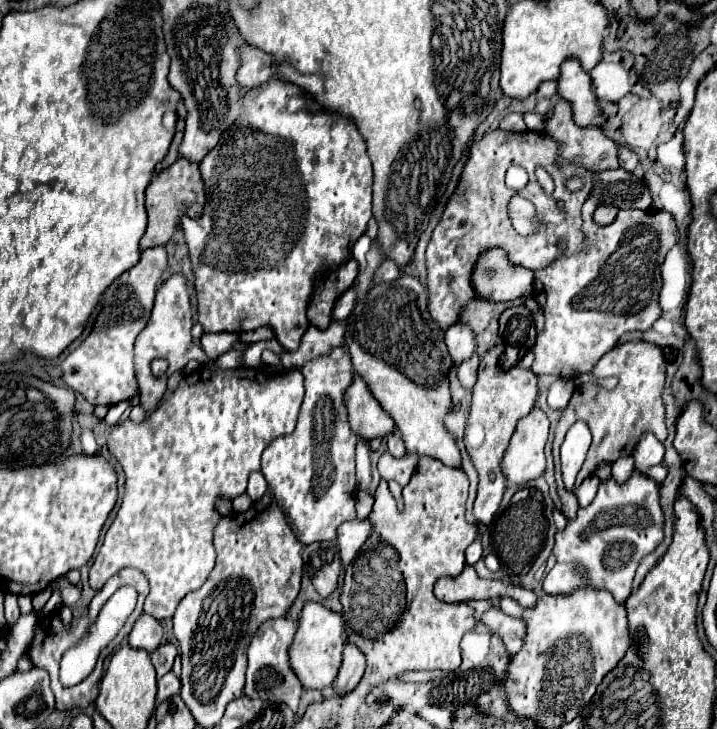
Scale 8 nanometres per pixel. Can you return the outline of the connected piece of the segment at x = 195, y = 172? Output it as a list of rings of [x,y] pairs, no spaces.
[[[179,158],[175,164],[171,164],[169,168],[161,170],[157,176],[153,176],[149,188],[147,188],[147,214],[149,214],[149,222],[147,222],[147,232],[143,234],[139,248],[147,250],[153,246],[165,246],[181,216],[189,214],[189,216],[199,216],[199,212],[205,206],[205,186],[199,174],[199,166],[193,162],[187,162],[185,158]]]

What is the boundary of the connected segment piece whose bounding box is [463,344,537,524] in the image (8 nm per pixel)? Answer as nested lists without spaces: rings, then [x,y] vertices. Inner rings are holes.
[[[503,344],[493,346],[483,358],[479,366],[479,380],[473,388],[473,404],[471,414],[465,428],[465,450],[473,462],[473,466],[479,472],[479,490],[473,506],[473,514],[479,522],[491,524],[499,502],[503,498],[505,490],[505,476],[501,472],[501,458],[509,446],[509,440],[515,432],[515,424],[527,416],[535,404],[537,398],[537,376],[531,370],[525,370],[521,366],[515,366],[513,370],[505,372],[499,368],[499,356],[505,350]]]

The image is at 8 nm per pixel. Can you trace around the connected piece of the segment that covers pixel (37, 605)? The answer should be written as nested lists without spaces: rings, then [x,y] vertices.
[[[47,587],[45,590],[41,590],[41,592],[33,594],[33,611],[35,613],[41,612],[41,608],[47,604],[47,600],[49,600],[49,596],[51,596],[51,594],[51,587]]]

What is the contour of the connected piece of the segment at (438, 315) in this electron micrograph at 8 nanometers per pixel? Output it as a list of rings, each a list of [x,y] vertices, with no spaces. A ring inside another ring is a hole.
[[[493,130],[493,132],[485,134],[481,140],[471,144],[469,160],[463,166],[459,186],[453,192],[451,200],[447,202],[447,206],[441,214],[441,220],[435,226],[429,246],[427,246],[429,312],[443,330],[457,324],[463,308],[471,300],[477,298],[471,276],[473,276],[473,268],[483,252],[487,252],[491,248],[503,248],[507,252],[507,258],[511,264],[523,266],[529,270],[539,270],[539,268],[549,266],[559,256],[579,252],[585,246],[581,242],[583,240],[581,206],[591,192],[591,176],[595,176],[595,174],[583,166],[573,166],[573,164],[557,168],[555,158],[557,158],[557,144],[553,144],[553,140],[549,140],[549,136],[543,136],[539,132],[517,134],[517,132]],[[509,164],[521,164],[529,172],[529,184],[519,192],[505,186],[503,170]],[[537,166],[545,168],[555,182],[555,192],[551,196],[545,194],[545,190],[541,188],[541,184],[535,178]],[[571,176],[579,176],[583,180],[581,190],[575,190],[575,192],[567,190],[565,184]],[[515,194],[533,202],[535,216],[541,222],[541,228],[529,236],[517,234],[509,220],[507,204]],[[557,200],[565,202],[565,210],[557,208],[557,204],[555,204]],[[561,240],[563,240],[565,248],[559,246]]]

